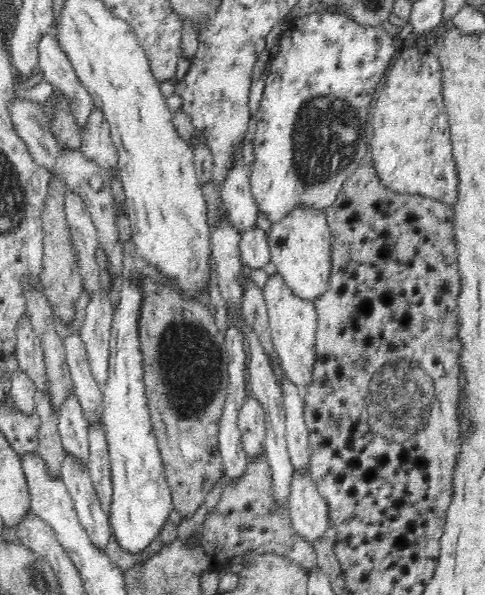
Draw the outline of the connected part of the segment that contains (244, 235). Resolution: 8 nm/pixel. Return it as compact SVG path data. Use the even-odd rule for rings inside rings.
M258 226L240 232L240 257L254 269L263 268L270 261L270 247L268 246L268 235Z

